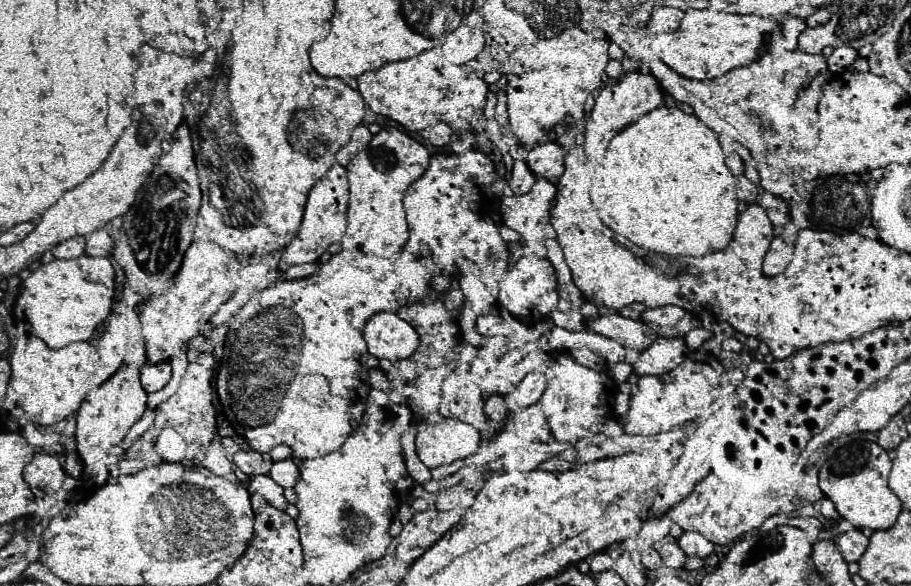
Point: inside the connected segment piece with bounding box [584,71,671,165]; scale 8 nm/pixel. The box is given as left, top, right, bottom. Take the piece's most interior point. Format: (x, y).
(635, 94)

